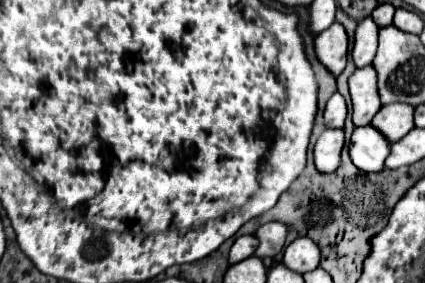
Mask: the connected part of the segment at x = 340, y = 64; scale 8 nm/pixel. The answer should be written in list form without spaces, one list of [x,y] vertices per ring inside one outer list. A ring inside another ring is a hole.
[[[334,23],[326,31],[322,31],[314,39],[314,53],[316,59],[334,75],[338,77],[346,67],[348,57],[348,37],[342,25]]]

